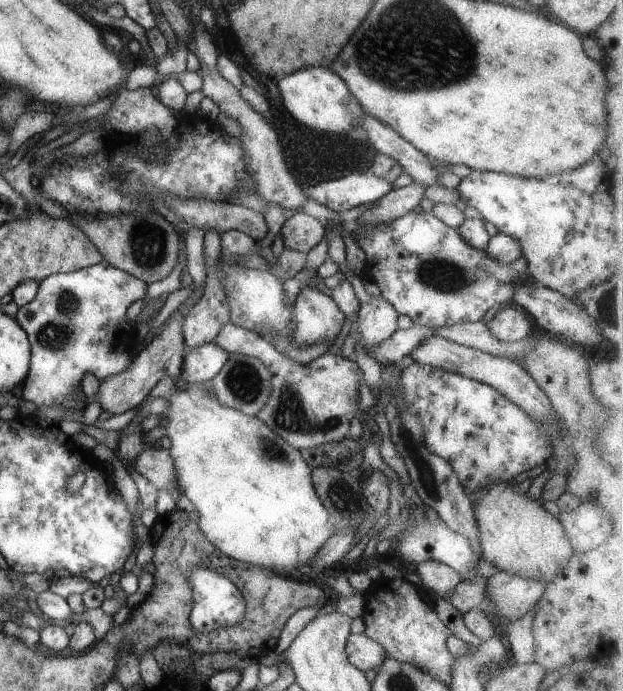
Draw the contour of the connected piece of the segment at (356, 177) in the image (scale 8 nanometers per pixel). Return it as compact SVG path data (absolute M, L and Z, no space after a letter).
M368 171L352 172L346 177L320 182L314 186L304 184L301 189L307 198L339 213L384 198L394 189L394 184Z

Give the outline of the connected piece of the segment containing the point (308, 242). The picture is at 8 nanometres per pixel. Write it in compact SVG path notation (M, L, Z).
M293 212L284 222L281 234L285 249L308 254L320 244L326 230L324 223L316 218L305 213Z

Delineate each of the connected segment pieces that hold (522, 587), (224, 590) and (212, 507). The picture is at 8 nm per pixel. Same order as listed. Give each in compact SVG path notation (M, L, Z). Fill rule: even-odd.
M500 571L486 580L485 590L494 602L496 614L502 622L512 623L523 618L536 606L547 583L518 574Z
M215 567L192 568L188 583L194 600L192 602L191 616L189 617L194 632L210 633L219 628L234 626L244 618L244 612L246 612L244 596L234 586L234 583Z
M180 378L174 379L175 392L171 395L164 397L169 405L166 412L168 423L164 426L166 430L166 437L171 441L171 446L168 452L172 456L174 462L174 470L176 470L176 484L178 484L178 493L186 496L190 500L198 512L198 526L200 532L204 534L204 538L208 540L219 552L222 552L230 559L244 562L245 564L252 564L259 568L269 569L278 574L287 575L286 570L298 570L302 567L310 566L310 562L314 560L316 552L322 548L322 544L335 534L334 523L331 520L330 514L322 505L320 498L316 495L312 483L312 470L310 466L302 459L300 451L295 450L287 444L280 436L277 436L262 420L258 418L247 416L242 412L233 410L232 408L224 406L218 402L216 394L213 396L212 391L208 390L207 384L204 382L185 382Z

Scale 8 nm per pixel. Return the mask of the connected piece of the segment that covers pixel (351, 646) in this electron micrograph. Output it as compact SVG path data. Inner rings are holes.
M363 633L351 634L346 644L346 653L350 664L363 673L371 669L377 670L388 659L384 646Z

